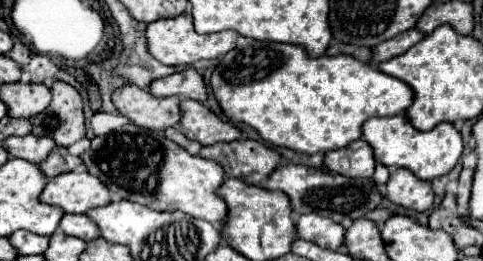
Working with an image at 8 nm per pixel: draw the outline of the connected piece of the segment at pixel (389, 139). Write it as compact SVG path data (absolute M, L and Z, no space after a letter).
M404 113L368 119L362 127L362 137L374 149L374 157L378 163L386 167L406 167L422 181L432 181L434 177L450 173L464 149L462 135L452 123L440 123L430 131L418 131L414 129L414 125L410 125Z

